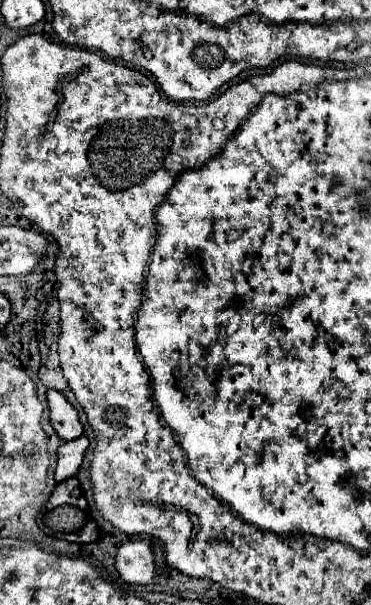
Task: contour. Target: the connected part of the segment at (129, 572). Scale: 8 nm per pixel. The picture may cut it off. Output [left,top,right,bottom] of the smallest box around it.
[116,539,154,583]

